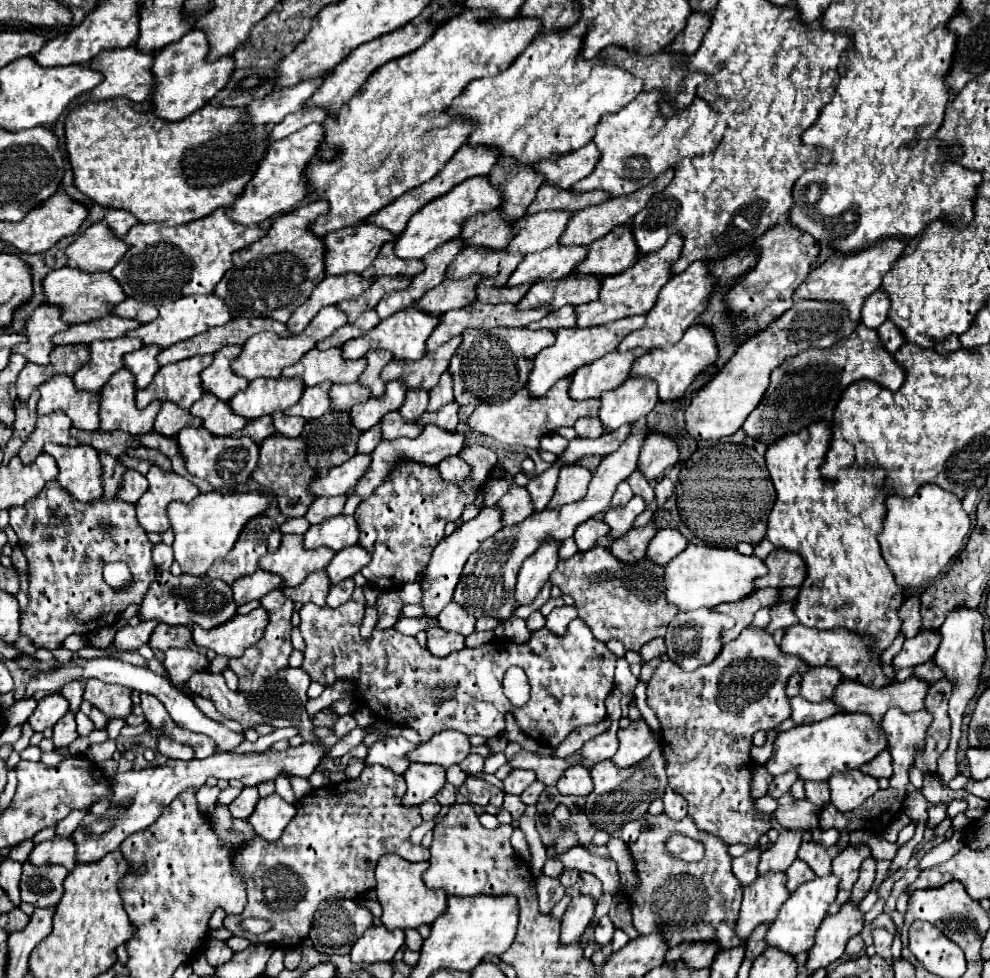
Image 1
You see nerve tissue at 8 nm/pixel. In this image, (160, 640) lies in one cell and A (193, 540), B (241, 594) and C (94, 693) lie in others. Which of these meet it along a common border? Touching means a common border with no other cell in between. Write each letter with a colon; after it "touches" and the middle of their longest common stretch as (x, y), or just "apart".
A: apart
B: apart
C: apart

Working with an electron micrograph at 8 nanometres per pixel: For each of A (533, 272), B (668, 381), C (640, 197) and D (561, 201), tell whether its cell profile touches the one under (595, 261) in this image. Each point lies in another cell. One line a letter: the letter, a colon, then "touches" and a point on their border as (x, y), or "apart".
A: touches (582, 260)
B: apart
C: touches (608, 232)
D: apart

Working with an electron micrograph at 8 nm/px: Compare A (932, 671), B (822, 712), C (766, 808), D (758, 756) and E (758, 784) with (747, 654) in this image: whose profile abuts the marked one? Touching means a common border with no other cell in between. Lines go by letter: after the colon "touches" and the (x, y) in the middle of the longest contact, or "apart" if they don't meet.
A: apart
B: touches (790, 707)
C: touches (759, 812)
D: touches (750, 754)
E: touches (751, 781)

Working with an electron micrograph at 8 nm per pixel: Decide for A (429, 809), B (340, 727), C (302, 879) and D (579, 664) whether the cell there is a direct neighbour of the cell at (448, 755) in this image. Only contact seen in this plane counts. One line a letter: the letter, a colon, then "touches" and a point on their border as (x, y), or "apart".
A: apart
B: apart
C: apart
D: touches (445, 730)

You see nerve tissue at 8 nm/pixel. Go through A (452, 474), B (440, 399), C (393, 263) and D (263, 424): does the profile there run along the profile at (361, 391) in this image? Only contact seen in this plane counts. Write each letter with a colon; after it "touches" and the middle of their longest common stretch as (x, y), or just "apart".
A: apart
B: apart
C: apart
D: apart

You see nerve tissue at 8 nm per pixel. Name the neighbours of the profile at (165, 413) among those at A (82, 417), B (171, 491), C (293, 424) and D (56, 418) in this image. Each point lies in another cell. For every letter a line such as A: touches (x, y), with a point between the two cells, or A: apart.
A: apart
B: apart
C: apart
D: apart

